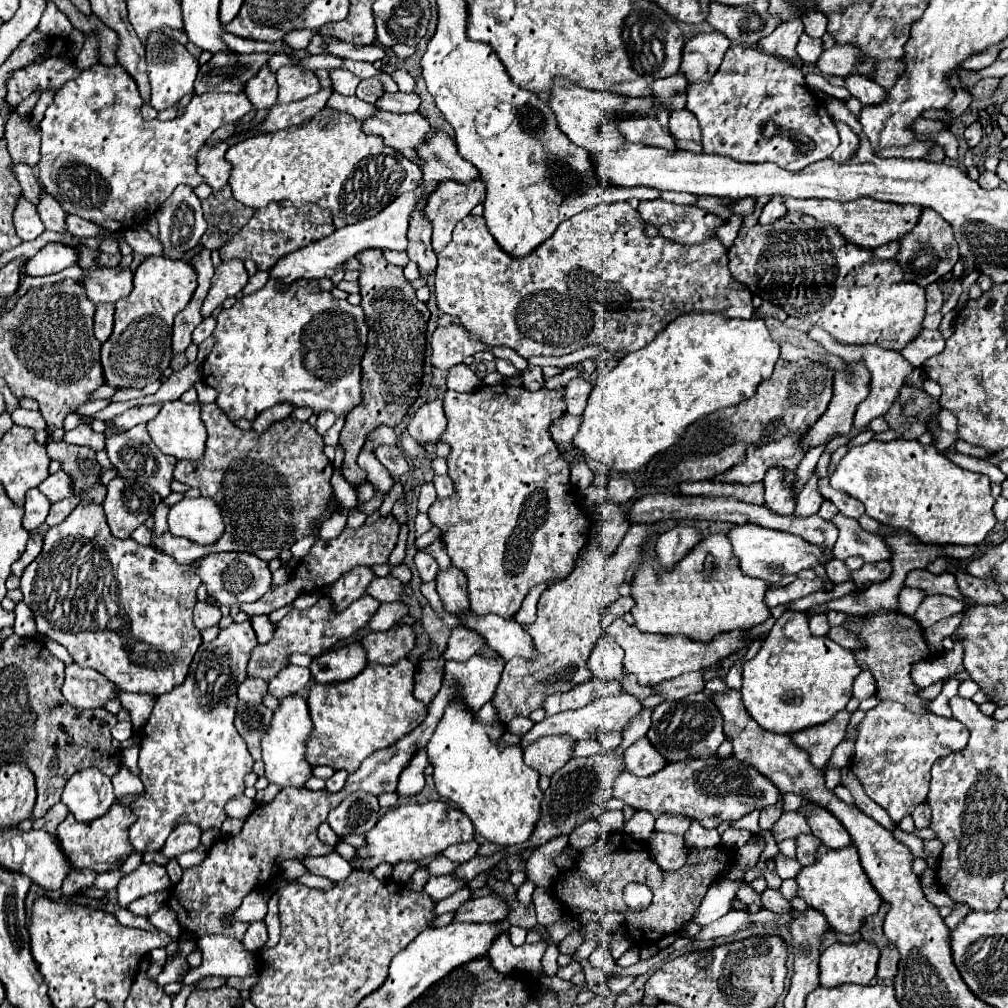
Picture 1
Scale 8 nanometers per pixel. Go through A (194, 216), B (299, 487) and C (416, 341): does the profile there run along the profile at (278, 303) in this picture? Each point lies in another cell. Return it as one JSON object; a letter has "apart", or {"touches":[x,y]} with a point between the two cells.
{"A":"apart","B":{"touches":[224,413]},"C":{"touches":[360,361]}}

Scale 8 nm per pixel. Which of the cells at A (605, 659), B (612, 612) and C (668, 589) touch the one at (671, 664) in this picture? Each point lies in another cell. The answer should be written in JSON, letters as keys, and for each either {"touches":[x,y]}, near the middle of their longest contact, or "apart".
{"A":{"touches":[618,645]},"B":{"touches":[613,621]},"C":{"touches":[688,636]}}

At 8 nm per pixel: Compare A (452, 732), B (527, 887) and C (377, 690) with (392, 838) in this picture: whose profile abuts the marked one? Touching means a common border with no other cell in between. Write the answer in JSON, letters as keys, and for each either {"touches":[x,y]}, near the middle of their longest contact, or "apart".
{"A":{"touches":[469,820]},"B":"apart","C":"apart"}

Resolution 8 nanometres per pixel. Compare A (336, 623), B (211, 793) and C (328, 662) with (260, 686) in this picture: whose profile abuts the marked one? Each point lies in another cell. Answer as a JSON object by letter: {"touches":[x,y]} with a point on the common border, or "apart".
{"A":{"touches":[258,677]},"B":{"touches":[237,685]},"C":"apart"}

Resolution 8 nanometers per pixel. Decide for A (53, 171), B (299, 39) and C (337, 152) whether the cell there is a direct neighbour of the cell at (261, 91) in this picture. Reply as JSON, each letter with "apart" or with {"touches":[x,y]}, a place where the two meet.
{"A":{"touches":[248,99]},"B":"apart","C":"apart"}

